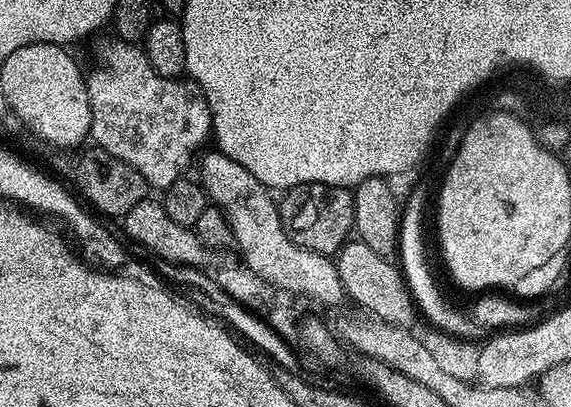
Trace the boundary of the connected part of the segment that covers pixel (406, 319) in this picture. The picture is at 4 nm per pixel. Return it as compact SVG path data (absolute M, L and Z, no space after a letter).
M358 239L346 242L337 253L335 262L346 296L361 305L362 310L396 327L410 328L416 322L416 304L400 268L394 262L379 257L373 249Z

